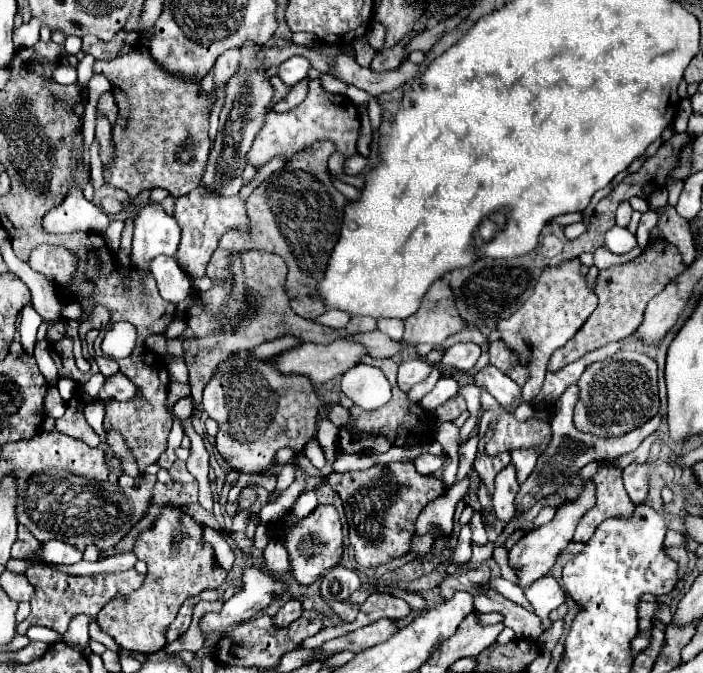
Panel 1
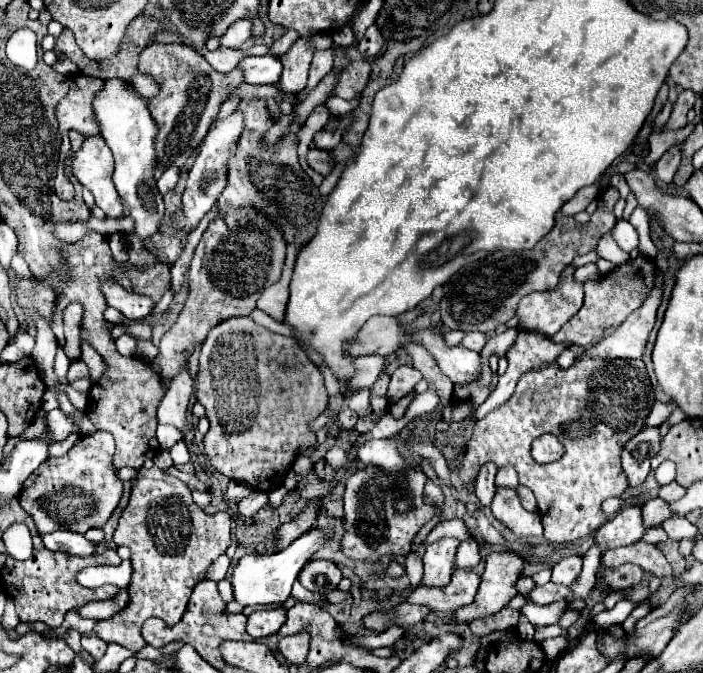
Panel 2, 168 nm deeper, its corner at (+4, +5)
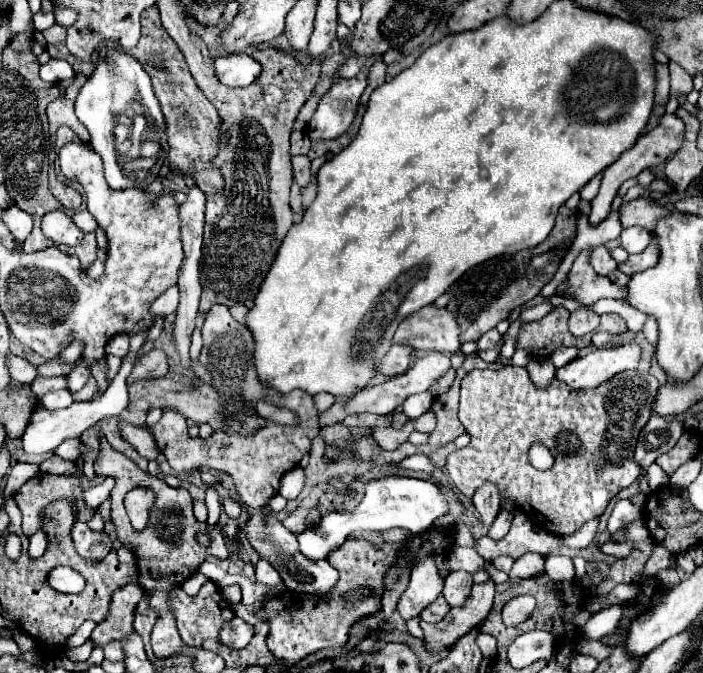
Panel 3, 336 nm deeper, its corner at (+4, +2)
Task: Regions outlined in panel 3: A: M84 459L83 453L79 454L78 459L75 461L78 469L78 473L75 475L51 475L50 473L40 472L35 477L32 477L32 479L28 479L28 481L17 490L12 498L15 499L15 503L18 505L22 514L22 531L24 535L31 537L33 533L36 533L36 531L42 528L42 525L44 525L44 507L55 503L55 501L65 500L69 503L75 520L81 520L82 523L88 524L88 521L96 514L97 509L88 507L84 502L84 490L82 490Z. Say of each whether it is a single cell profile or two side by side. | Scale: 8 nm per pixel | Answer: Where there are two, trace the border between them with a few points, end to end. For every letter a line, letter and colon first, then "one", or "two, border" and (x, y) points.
A: one

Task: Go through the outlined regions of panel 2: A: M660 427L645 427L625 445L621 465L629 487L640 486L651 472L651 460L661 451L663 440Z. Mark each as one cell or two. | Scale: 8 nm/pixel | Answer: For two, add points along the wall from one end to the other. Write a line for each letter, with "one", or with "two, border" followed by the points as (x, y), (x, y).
A: one

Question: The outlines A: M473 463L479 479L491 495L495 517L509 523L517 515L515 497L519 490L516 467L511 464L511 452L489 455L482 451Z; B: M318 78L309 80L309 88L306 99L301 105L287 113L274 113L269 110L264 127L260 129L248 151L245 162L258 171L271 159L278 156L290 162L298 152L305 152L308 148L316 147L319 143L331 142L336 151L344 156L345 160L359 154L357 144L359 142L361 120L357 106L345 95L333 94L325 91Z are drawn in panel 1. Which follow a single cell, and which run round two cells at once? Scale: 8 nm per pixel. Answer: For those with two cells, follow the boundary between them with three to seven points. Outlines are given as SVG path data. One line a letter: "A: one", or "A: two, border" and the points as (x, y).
A: two, border (510, 464), (502, 468), (495, 475), (491, 495)
B: one

